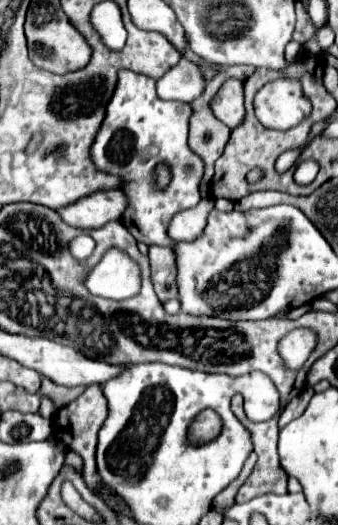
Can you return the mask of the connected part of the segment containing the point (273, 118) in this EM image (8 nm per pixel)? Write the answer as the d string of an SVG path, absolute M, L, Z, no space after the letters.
M287 78L264 85L255 95L253 105L257 119L273 130L297 126L312 110L301 84Z

